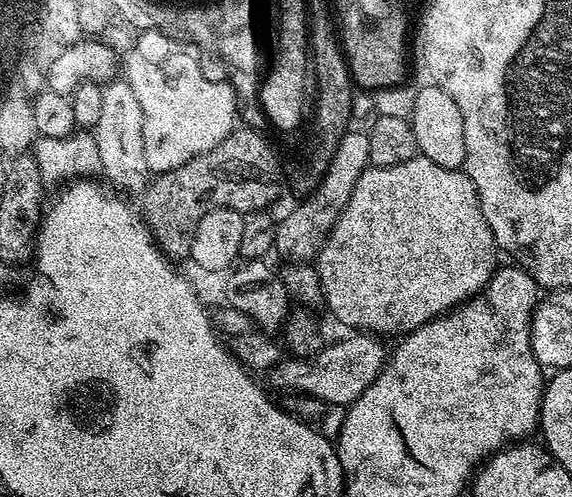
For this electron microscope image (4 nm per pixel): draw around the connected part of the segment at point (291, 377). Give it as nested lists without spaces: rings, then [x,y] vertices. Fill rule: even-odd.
[[[351,333],[348,339],[343,339],[340,343],[324,346],[322,351],[316,351],[314,359],[288,358],[286,361],[279,362],[269,371],[271,377],[270,386],[284,387],[287,393],[298,393],[300,395],[312,395],[328,405],[343,403],[350,405],[363,396],[389,362],[389,351],[383,348],[384,340],[370,333]]]

